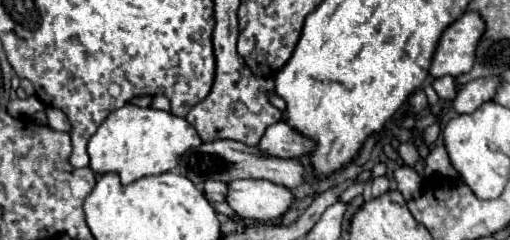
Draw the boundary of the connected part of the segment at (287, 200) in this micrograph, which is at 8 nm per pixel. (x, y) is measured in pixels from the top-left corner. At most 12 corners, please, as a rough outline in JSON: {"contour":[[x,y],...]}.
{"contour":[[234,180],[226,202],[244,220],[276,222],[290,188]]}

